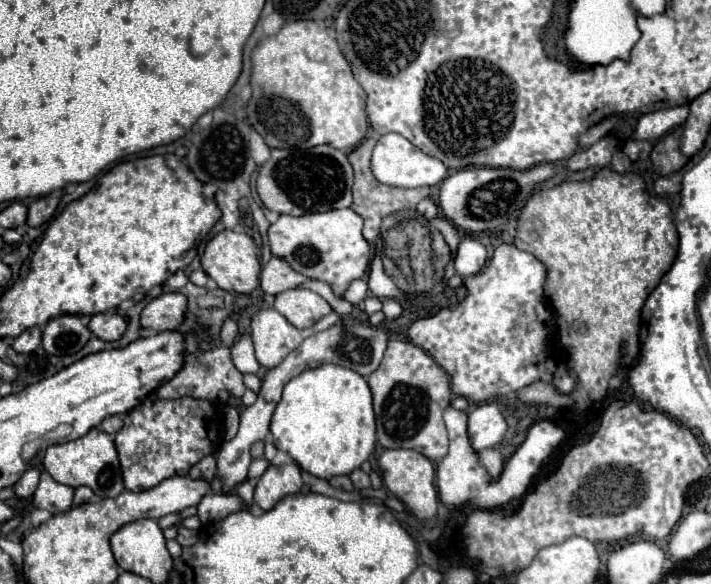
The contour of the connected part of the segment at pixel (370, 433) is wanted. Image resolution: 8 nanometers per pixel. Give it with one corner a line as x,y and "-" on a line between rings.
323,364
321,368
301,372
289,380
283,390
283,398
271,418
271,434
275,448
287,452
303,470
317,478
331,480
339,474
351,474
371,456
375,448
375,414
371,406
371,390
365,378
349,368
333,364

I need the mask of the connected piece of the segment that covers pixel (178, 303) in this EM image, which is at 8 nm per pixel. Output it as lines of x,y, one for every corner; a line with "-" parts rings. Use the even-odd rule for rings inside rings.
179,292
163,294
151,300
141,312
141,328
143,330
177,330
183,322
183,314
187,308
187,300

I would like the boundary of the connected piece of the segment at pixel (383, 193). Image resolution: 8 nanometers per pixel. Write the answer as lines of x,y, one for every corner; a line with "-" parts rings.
367,138
363,144
359,144
351,154
349,154
349,162
353,166
353,172
355,172
355,184
353,184
353,204
351,208
363,218
363,236
365,240
369,242
375,242
377,236
379,236
379,226
381,226
381,220
383,216
387,214
393,214
397,210
403,210
403,208
415,208
423,198
427,198
431,194
431,188
429,186
423,186
423,188
413,188
413,190
407,190
407,188
397,188
397,186
387,186
387,184
381,184
373,172
371,172
371,152
373,152
373,146
375,146
375,138

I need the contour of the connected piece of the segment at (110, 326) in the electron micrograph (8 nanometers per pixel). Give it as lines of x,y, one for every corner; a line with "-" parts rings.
117,312
93,314
89,320
89,330
101,340
119,340
125,328
127,328
127,322

